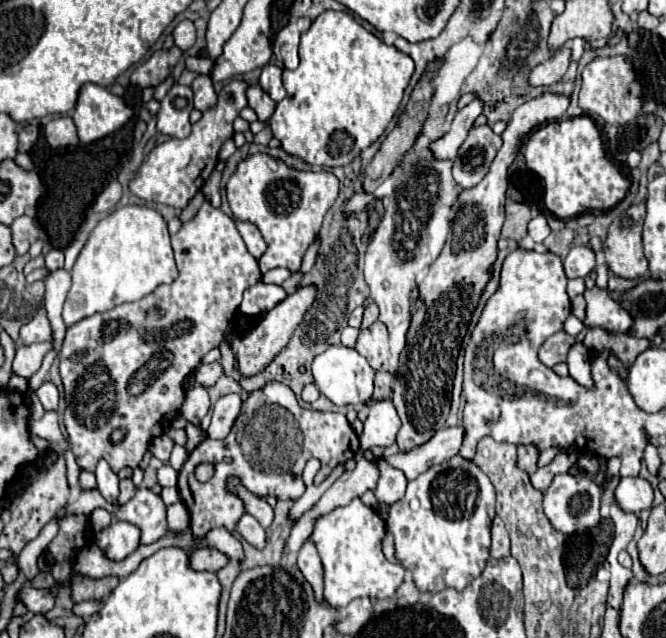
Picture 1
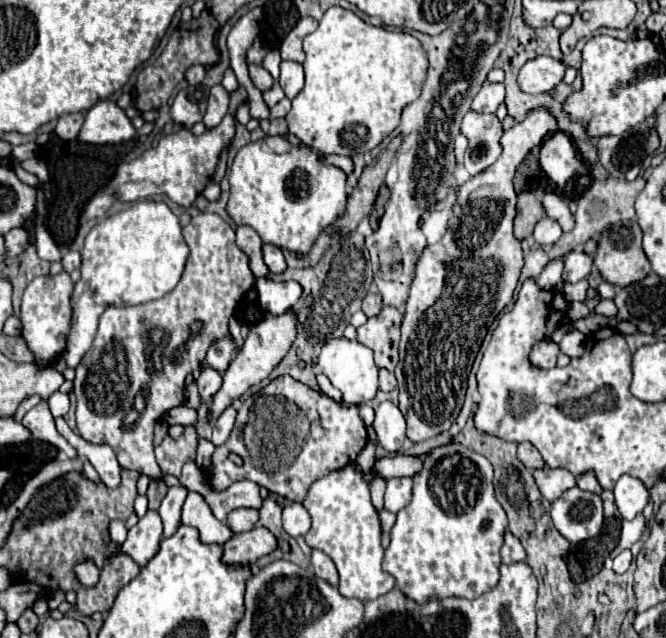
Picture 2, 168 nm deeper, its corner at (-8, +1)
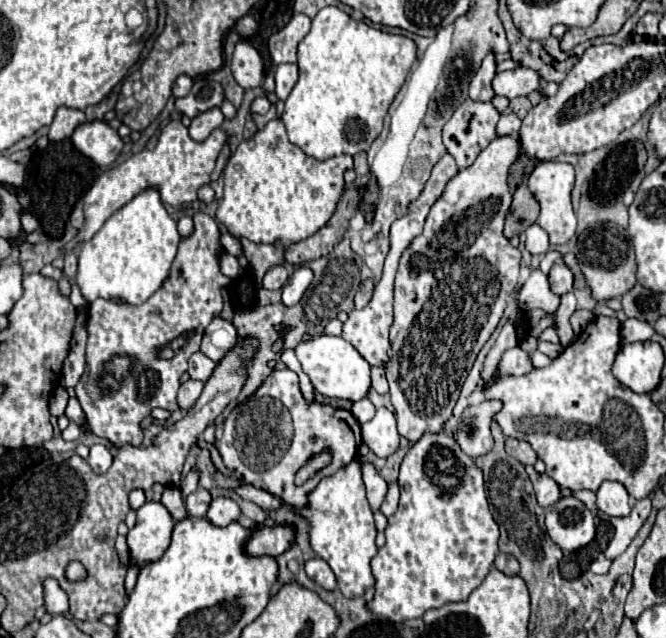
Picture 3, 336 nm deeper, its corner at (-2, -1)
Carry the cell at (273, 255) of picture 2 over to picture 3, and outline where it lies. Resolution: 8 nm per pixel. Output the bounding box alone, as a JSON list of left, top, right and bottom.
[263,264,289,290]

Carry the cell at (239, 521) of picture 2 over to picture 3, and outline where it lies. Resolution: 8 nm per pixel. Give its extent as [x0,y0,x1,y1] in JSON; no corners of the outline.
[207,498,241,526]

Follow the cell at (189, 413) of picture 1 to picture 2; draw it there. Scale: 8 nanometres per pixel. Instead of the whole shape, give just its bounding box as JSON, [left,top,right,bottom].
[197,364,221,402]

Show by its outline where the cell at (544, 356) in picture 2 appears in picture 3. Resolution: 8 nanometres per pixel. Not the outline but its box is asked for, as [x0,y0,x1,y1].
[499,346,533,376]

